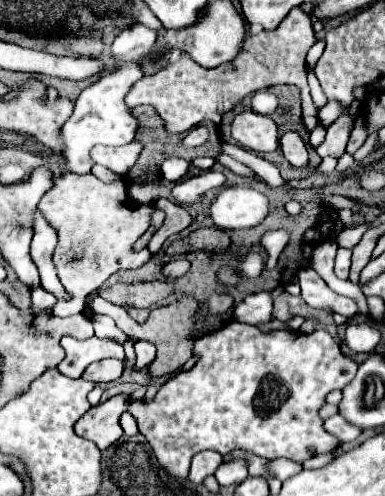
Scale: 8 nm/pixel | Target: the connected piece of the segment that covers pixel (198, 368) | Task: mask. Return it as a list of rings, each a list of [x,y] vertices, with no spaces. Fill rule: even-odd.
[[[231,321],[217,333],[197,339],[193,351],[199,357],[197,363],[189,371],[181,371],[169,379],[151,403],[127,403],[125,395],[111,397],[105,403],[91,407],[77,421],[75,433],[93,441],[99,451],[105,451],[122,436],[122,432],[119,432],[119,417],[123,411],[129,411],[139,425],[139,431],[151,443],[159,463],[171,475],[181,479],[187,477],[189,461],[199,451],[213,450],[225,455],[233,449],[245,449],[265,459],[285,457],[295,463],[303,463],[309,457],[331,453],[341,445],[335,435],[325,431],[319,409],[325,405],[327,393],[345,387],[355,377],[359,365],[341,353],[339,343],[335,343],[331,335],[323,331],[315,331],[311,335],[285,331],[263,335],[257,327]]]

